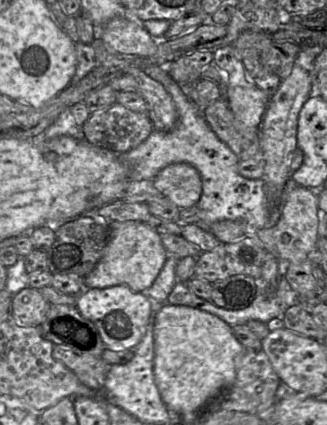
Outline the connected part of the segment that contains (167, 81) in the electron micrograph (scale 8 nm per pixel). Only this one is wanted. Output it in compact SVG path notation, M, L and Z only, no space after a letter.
M148 65L142 70L161 83L171 96L178 120L170 131L153 129L148 138L134 149L125 153L114 153L125 168L125 177L130 180L153 180L169 164L188 163L198 170L202 179L202 194L196 205L201 210L201 219L196 225L209 229L219 220L242 220L252 226L251 233L267 227L271 212L264 179L247 179L239 174L238 156L219 139L203 117L203 112L183 93L181 86L168 72L159 65Z

